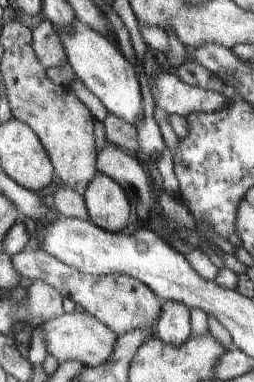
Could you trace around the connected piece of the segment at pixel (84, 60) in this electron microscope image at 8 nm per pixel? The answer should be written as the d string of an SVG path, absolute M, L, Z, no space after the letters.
M74 18L74 22L66 28L56 26L51 22L54 32L58 32L62 48L66 52L67 62L80 78L82 84L100 99L106 110L114 116L118 116L122 122L137 128L144 120L142 97L140 95L140 84L134 73L134 66L126 60L121 50L114 45L114 40L102 36L96 30L92 30L82 20Z

